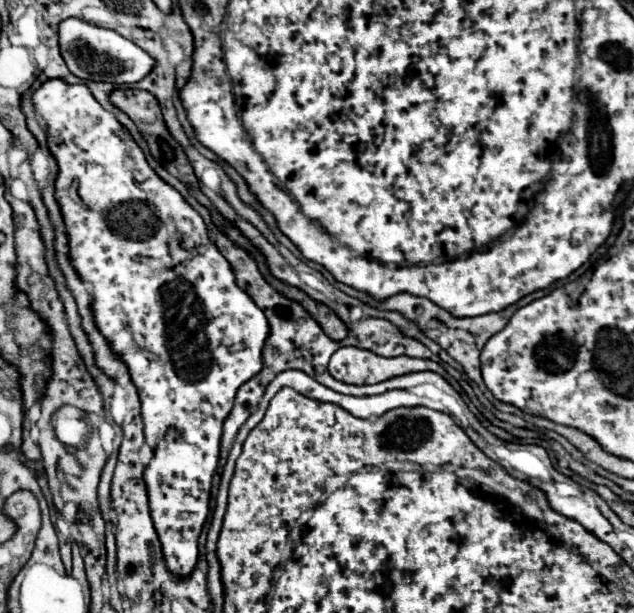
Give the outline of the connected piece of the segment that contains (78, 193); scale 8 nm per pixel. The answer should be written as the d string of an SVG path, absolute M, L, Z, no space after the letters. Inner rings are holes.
M47 80L35 94L33 94L33 102L37 112L47 118L49 122L49 130L47 130L47 140L49 140L49 150L55 156L57 164L59 164L59 176L55 182L55 198L61 206L63 212L63 220L67 226L67 234L69 234L69 248L71 248L71 258L73 258L73 266L79 272L81 280L91 282L93 284L93 310L95 310L95 322L97 328L101 330L101 334L109 340L111 350L115 354L119 354L125 364L129 366L129 374L131 380L135 382L137 390L139 390L139 398L141 398L141 416L145 422L145 440L153 450L153 462L147 464L143 480L147 484L147 494L149 494L149 508L151 508L151 518L157 530L157 536L161 540L161 548L163 548L163 558L165 558L165 568L179 576L179 578L187 578L193 574L195 564L197 564L197 540L201 534L201 528L205 524L205 518L209 514L209 494L211 494L211 480L217 468L217 460L219 460L219 440L221 440L221 430L223 430L223 422L229 416L231 408L233 408L233 398L239 390L239 386L243 386L247 380L251 380L253 376L257 376L263 368L263 346L269 338L269 322L263 314L263 310L249 298L249 294L245 290L241 290L237 286L233 268L229 266L227 258L219 252L219 248L215 246L215 242L207 236L207 226L201 218L201 214L197 210L193 210L185 198L179 194L179 190L175 190L173 186L169 186L165 180L161 180L155 170L147 164L143 150L137 146L137 142L133 140L133 136L129 134L129 130L125 126L119 124L119 120L107 112L91 94L91 90L85 84L67 84L63 80ZM167 230L183 230L183 248L189 250L199 250L197 246L205 246L205 250L201 248L199 254L193 254L189 260L185 262L173 262L171 258L171 248L169 248L169 236Z

